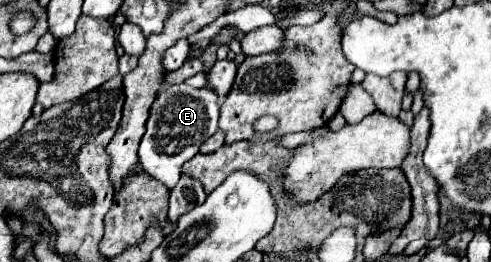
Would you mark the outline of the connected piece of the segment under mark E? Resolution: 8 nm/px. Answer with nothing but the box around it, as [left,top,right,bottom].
[140,57,218,190]

